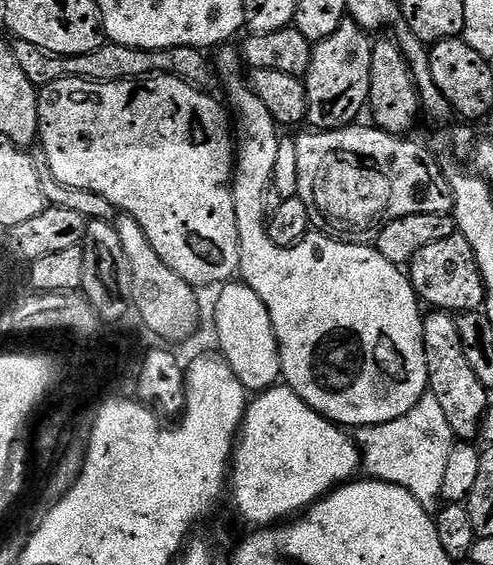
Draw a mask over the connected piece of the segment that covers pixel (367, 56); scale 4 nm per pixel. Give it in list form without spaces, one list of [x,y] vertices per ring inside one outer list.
[[[347,21],[324,41],[313,44],[310,64],[304,76],[308,109],[306,123],[315,131],[331,131],[351,126],[358,114],[367,110],[372,81],[371,36],[360,25]]]

